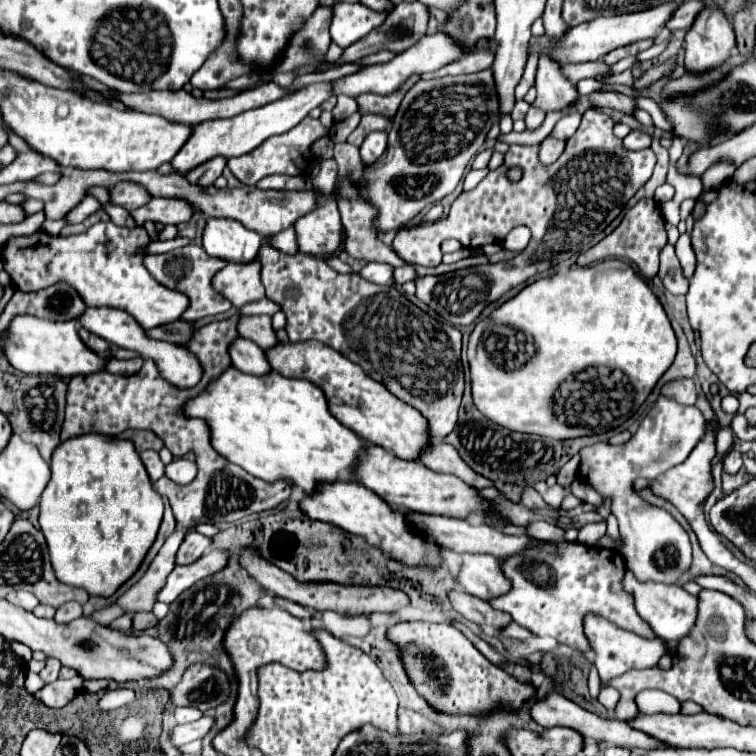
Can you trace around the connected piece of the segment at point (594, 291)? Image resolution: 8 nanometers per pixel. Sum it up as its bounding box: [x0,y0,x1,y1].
[467,259,677,439]

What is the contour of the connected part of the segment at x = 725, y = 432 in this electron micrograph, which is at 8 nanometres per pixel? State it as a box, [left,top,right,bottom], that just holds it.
[713,427,733,465]

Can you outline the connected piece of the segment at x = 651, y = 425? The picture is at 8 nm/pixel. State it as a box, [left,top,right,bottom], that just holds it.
[579,395,705,585]

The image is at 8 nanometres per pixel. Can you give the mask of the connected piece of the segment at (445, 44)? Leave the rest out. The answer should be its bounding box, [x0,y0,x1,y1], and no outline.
[335,33,467,97]

